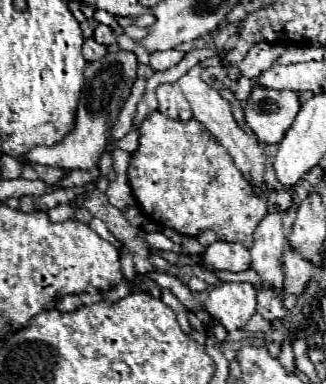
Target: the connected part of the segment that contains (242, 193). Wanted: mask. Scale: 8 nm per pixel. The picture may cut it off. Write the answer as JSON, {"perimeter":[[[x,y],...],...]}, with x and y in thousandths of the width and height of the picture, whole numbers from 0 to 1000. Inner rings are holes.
{"perimeter":[[[491,289],[460,294],[429,331],[429,383],[399,414],[393,477],[429,529],[436,555],[491,591],[528,591],[558,612],[601,617],[613,602],[656,602],[675,628],[736,633],[767,648],[773,607],[791,576],[822,555],[810,518],[773,503],[773,482],[742,461],[699,393],[650,357],[650,346],[601,310],[534,315]]]}

